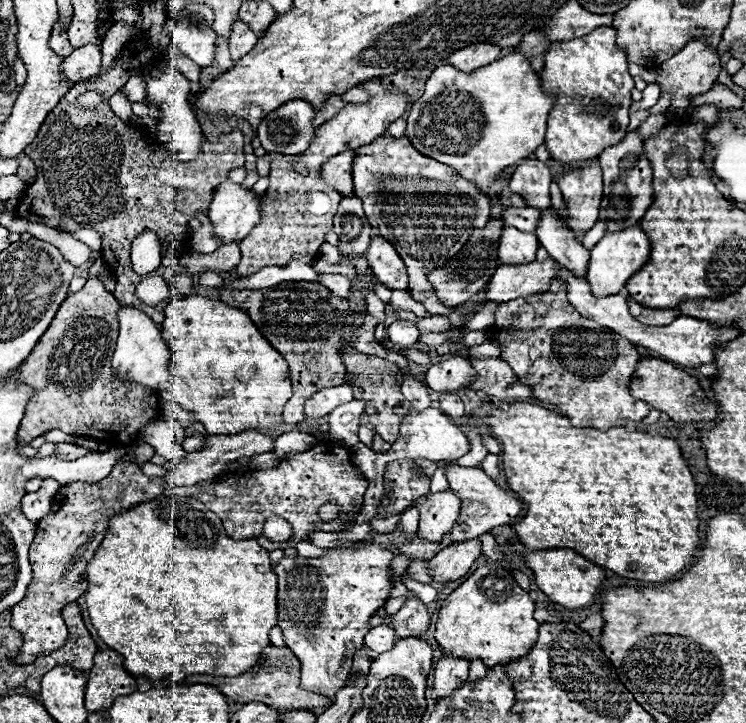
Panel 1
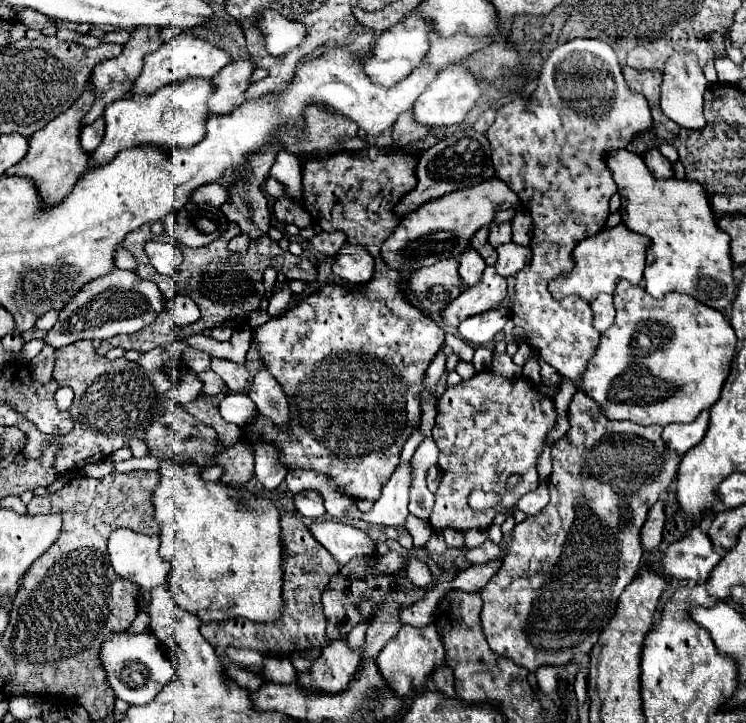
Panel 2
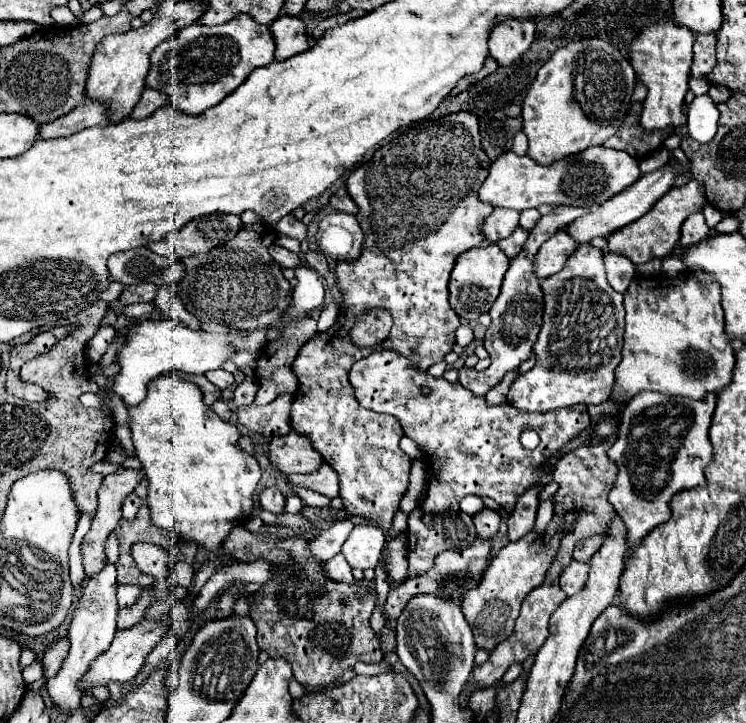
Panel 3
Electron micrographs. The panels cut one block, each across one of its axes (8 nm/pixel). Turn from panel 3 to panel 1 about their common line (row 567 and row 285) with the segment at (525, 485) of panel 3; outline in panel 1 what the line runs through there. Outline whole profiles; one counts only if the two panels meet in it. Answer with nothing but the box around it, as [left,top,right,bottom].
[352,136,490,328]

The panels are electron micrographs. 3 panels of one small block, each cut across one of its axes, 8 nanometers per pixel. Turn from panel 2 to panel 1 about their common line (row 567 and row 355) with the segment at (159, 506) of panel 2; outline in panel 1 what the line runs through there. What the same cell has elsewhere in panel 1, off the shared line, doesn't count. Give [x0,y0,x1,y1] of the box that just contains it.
[162,296,292,434]

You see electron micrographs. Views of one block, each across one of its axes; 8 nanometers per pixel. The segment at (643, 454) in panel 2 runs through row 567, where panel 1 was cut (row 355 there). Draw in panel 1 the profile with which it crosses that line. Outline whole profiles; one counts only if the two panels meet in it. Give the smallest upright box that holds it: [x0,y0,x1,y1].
[490,278,652,430]

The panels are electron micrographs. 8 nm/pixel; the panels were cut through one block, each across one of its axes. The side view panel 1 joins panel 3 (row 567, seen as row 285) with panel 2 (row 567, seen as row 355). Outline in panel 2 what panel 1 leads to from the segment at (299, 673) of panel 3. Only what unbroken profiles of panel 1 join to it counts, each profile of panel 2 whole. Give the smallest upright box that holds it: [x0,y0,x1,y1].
[200,512,338,658]

